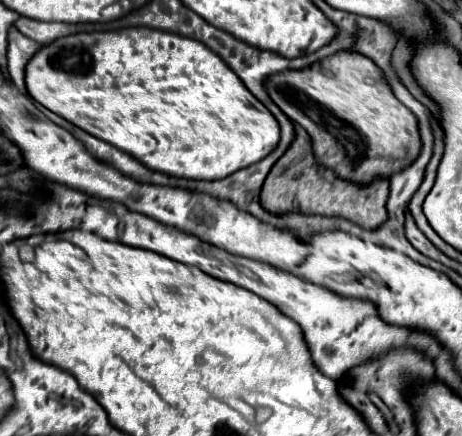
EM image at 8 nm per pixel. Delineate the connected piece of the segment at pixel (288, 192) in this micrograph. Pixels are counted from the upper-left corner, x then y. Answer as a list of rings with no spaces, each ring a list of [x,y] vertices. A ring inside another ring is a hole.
[[[295,125],[295,139],[289,149],[281,155],[281,159],[269,171],[261,201],[263,207],[271,213],[283,211],[303,211],[303,213],[319,213],[329,217],[345,217],[353,223],[359,223],[365,229],[375,229],[387,219],[387,195],[389,195],[389,181],[385,177],[377,177],[369,185],[357,185],[353,181],[339,179],[331,169],[323,167],[311,147],[311,137],[305,133],[303,127]]]

